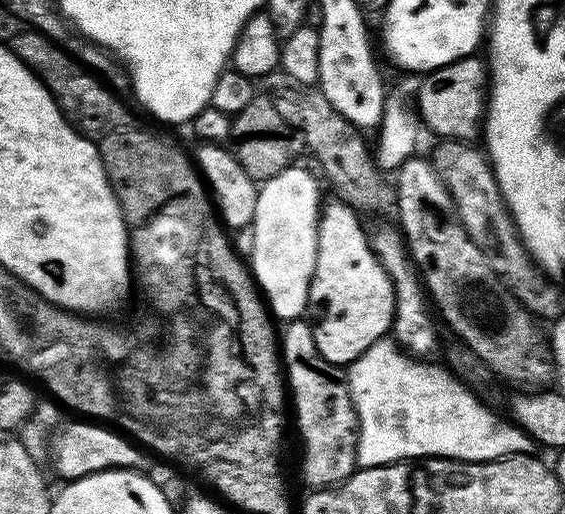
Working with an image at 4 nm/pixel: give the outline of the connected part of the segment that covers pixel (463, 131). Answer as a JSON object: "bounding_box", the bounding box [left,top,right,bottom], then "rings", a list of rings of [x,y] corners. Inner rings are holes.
{"bounding_box":[417,56,489,143],"rings":[[[482,56],[480,57],[463,57],[460,61],[431,70],[420,80],[417,117],[424,126],[427,124],[436,133],[436,138],[468,143],[480,140],[489,96],[489,65]]]}

